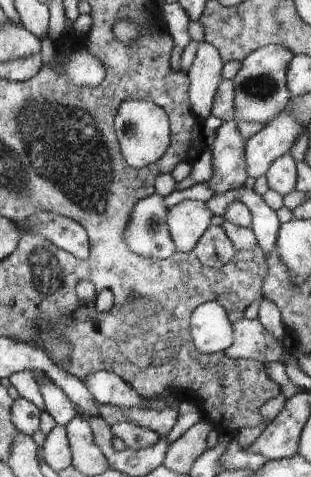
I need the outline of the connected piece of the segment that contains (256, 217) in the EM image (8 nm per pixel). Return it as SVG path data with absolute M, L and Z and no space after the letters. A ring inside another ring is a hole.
M244 186L238 189L242 196L240 202L244 203L252 213L252 230L256 235L259 247L266 257L270 257L276 247L277 232L281 222L277 212L273 211L256 191Z

